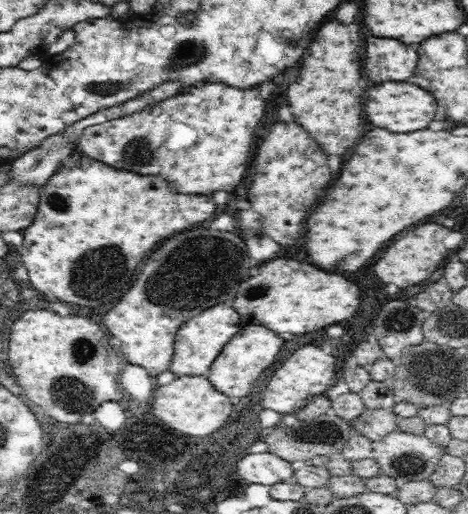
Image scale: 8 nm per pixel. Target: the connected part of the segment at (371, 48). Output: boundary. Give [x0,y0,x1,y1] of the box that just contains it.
[365,37,419,81]

